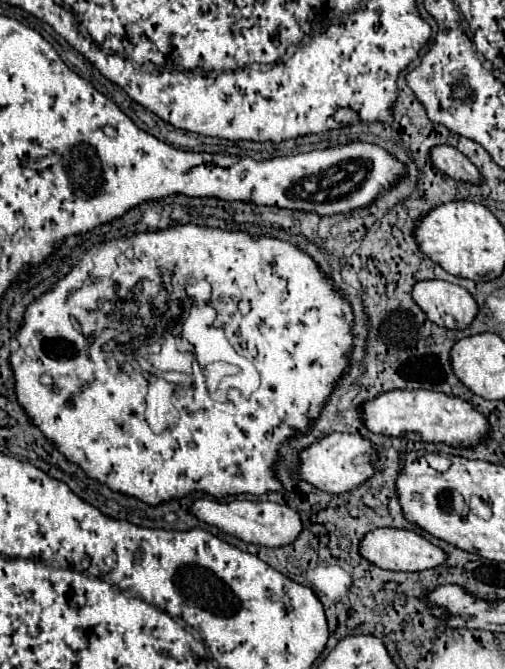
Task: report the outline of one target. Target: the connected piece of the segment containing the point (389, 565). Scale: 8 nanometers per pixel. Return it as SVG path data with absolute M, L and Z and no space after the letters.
M375 528L373 532L367 532L359 544L359 554L373 566L393 570L393 572L421 572L439 566L447 558L441 548L433 546L417 532L397 530L397 528Z

